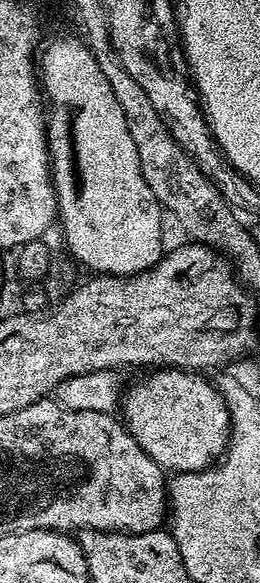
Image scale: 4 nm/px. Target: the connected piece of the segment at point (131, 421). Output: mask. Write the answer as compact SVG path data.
M157 368L150 378L137 382L126 389L123 394L125 418L123 425L131 437L137 441L139 448L155 460L162 470L173 474L186 474L196 470L207 470L224 455L230 440L229 406L218 392L216 385L208 377L197 372L176 368Z

